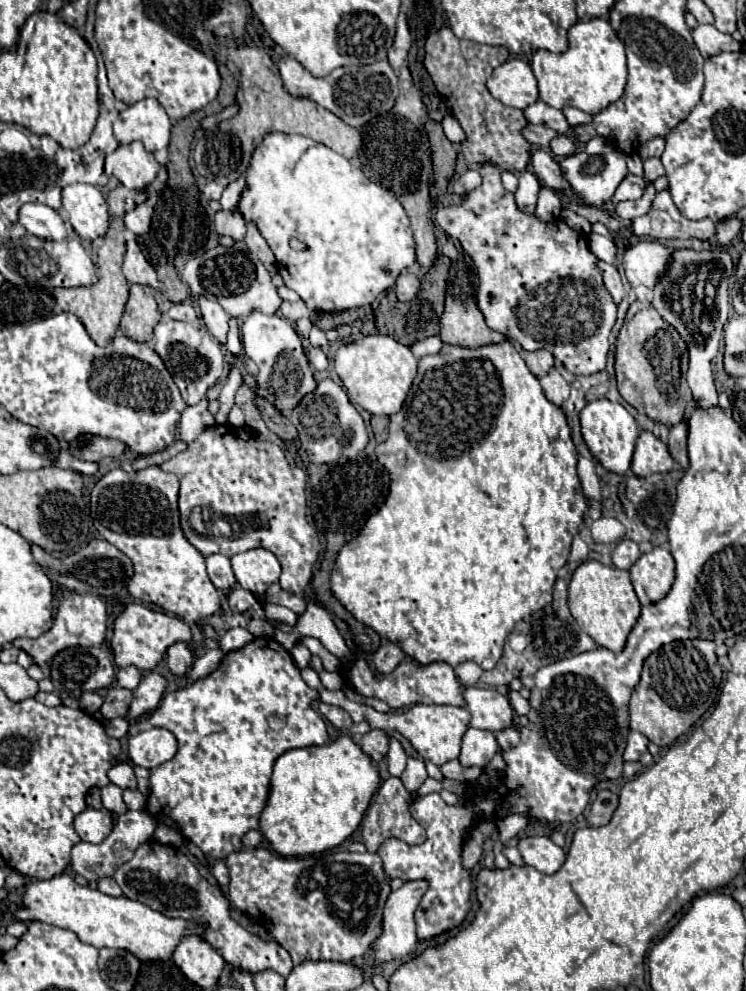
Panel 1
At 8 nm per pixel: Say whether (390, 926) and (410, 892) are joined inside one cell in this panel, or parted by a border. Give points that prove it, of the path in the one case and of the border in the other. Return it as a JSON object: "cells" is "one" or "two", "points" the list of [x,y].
{"cells":"one","points":[[399,909]]}

